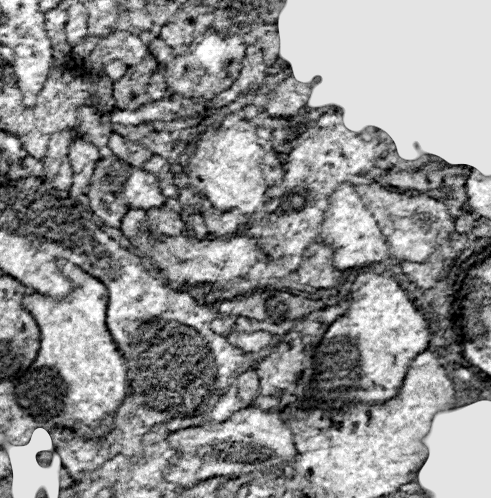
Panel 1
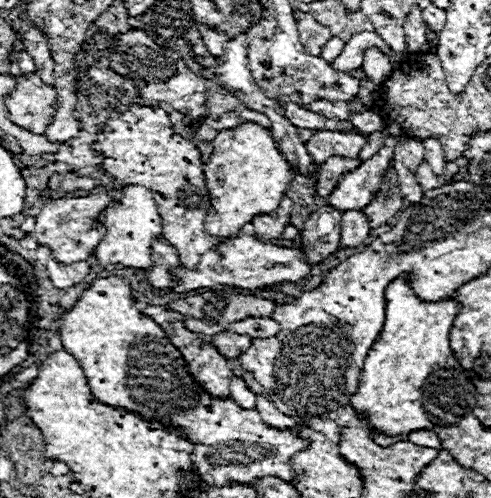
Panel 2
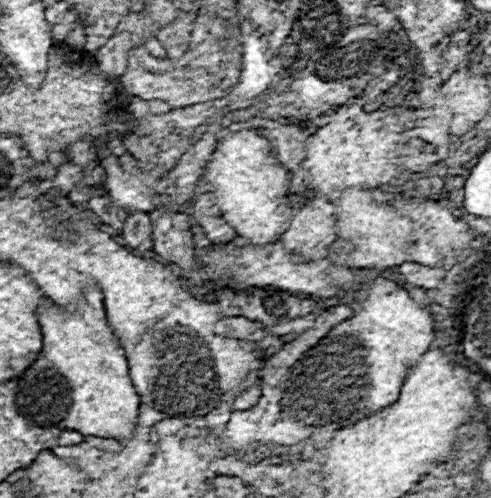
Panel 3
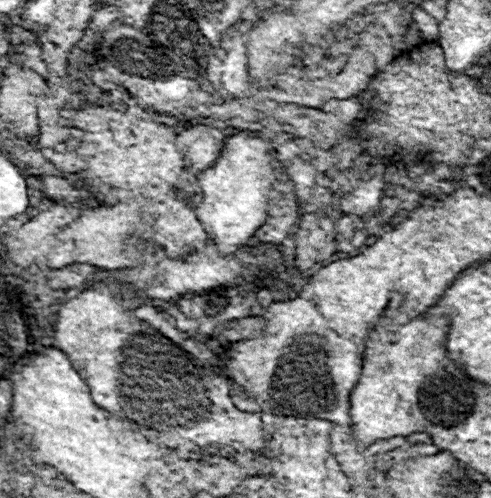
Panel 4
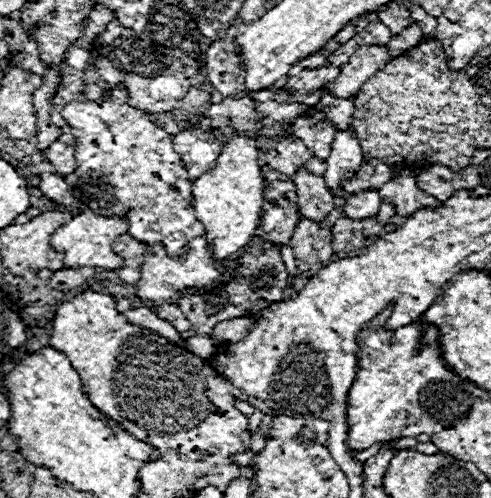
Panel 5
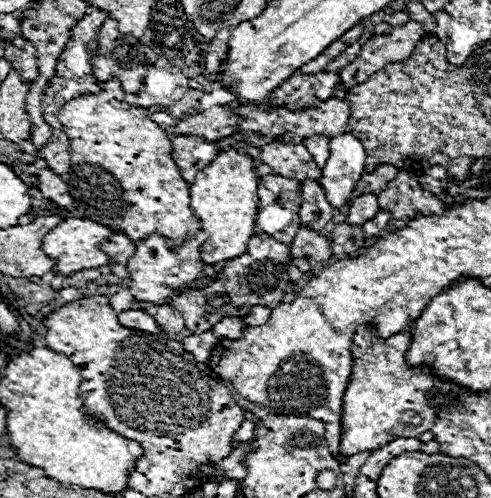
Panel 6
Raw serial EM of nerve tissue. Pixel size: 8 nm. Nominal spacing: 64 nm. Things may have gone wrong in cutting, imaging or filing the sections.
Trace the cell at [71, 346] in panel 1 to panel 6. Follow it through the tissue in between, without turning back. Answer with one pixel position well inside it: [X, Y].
[385, 400]

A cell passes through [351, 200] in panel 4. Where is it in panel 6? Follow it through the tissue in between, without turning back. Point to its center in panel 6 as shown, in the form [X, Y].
[364, 209]

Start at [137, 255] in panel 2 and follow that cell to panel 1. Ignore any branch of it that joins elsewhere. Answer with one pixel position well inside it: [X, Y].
[348, 227]

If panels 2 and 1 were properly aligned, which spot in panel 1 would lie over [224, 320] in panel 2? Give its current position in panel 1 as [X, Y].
[266, 320]

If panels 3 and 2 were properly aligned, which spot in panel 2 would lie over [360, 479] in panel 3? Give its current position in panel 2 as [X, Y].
[130, 479]

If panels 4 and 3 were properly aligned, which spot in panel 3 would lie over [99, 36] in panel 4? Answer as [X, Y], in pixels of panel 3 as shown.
[391, 36]

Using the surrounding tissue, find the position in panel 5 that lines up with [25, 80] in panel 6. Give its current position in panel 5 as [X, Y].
[25, 80]

